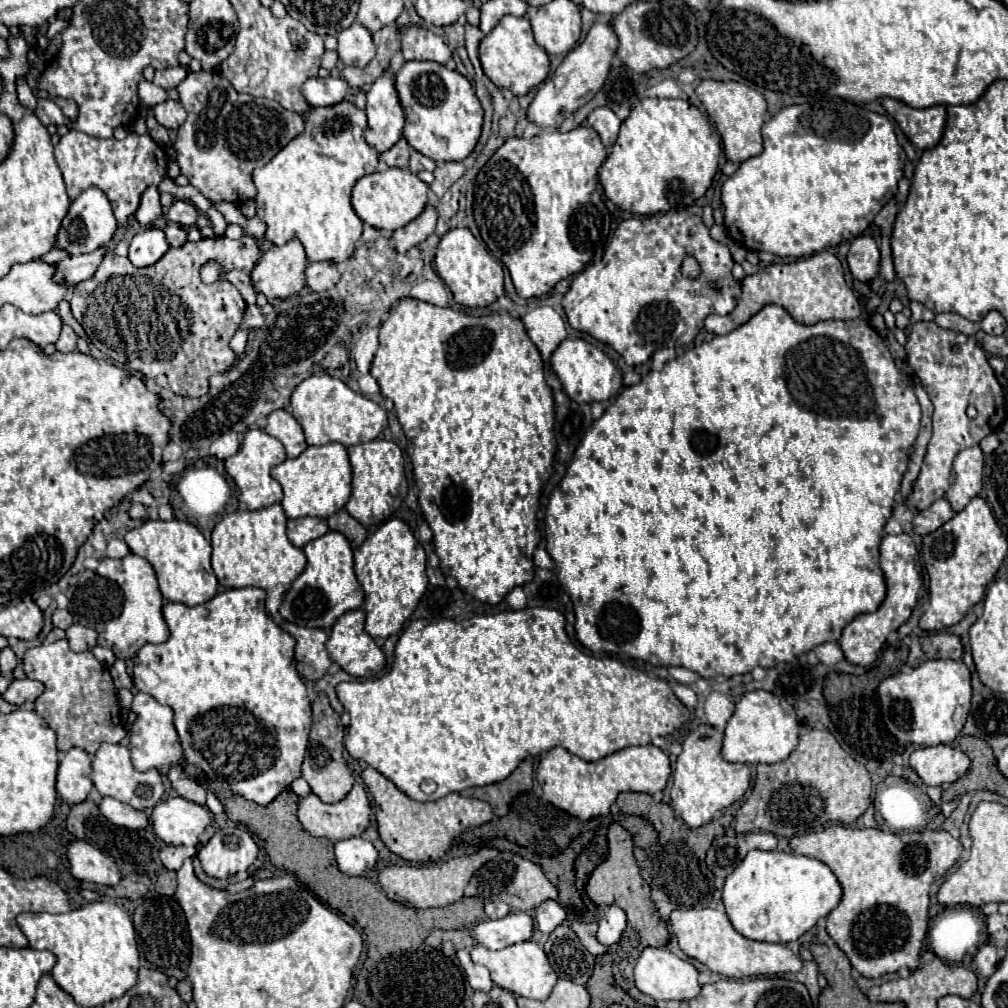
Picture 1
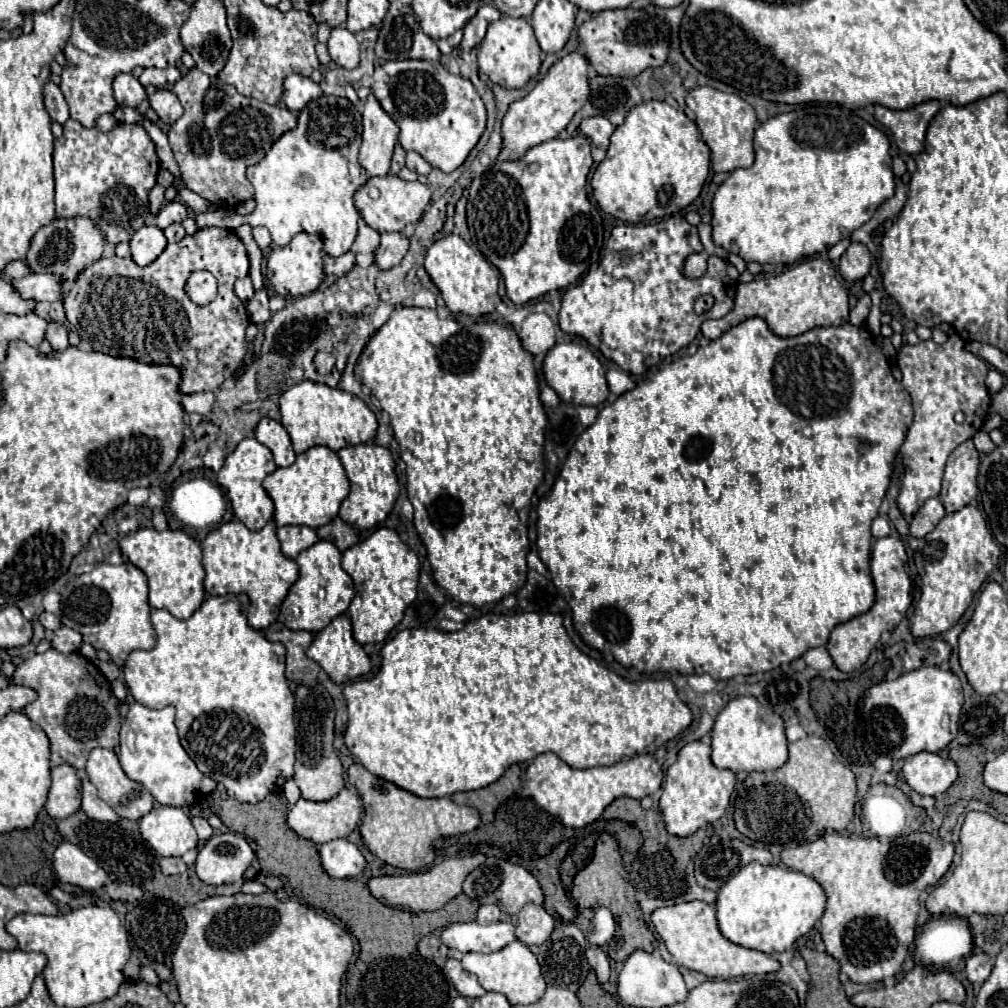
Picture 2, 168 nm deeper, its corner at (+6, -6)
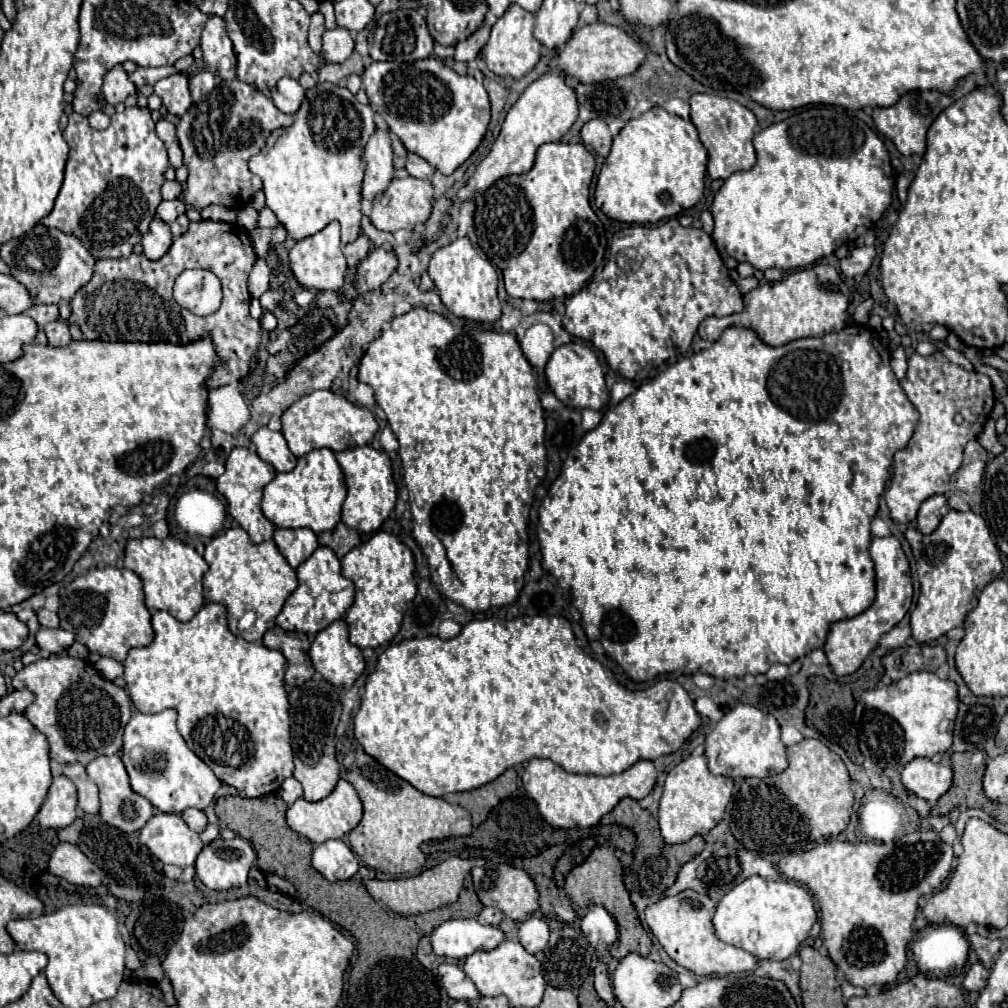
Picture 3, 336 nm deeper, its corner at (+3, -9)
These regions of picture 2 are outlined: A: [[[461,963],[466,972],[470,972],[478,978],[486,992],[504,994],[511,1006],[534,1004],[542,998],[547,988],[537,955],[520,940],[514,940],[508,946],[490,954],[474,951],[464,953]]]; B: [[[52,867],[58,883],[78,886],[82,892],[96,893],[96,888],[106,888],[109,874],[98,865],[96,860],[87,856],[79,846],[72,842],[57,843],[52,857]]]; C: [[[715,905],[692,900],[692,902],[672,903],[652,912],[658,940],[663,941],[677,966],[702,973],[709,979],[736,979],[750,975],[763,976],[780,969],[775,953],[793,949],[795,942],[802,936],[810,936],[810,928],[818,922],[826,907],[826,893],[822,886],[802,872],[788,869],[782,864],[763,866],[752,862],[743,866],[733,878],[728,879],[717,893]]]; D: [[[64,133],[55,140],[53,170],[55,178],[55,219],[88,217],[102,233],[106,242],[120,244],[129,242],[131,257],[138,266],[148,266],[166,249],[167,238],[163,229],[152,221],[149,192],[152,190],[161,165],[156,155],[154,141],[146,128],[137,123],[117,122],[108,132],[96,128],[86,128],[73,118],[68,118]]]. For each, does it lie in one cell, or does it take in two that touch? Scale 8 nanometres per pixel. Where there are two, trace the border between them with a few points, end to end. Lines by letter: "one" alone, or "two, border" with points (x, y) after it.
A: one
B: one
C: two, border (715, 905), (717, 927), (727, 939), (773, 956)
D: two, border (149, 221), (142, 225), (131, 236), (129, 241)

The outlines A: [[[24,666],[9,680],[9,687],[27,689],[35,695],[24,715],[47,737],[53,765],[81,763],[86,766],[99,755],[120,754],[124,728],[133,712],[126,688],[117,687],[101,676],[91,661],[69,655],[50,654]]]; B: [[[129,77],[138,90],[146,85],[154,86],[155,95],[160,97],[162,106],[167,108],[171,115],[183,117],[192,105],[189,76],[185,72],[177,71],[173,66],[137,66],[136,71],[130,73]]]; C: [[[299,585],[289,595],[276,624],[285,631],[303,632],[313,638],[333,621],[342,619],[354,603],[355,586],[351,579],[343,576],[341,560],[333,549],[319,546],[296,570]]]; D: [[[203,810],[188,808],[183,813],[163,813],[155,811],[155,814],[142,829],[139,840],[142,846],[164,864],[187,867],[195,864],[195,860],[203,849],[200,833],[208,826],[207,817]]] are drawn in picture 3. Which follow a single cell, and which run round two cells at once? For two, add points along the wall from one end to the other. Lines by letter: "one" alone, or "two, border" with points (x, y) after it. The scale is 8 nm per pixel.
A: one
B: two, border (180, 72), (160, 78), (153, 85)
C: one
D: two, border (180, 814), (182, 819), (199, 833)

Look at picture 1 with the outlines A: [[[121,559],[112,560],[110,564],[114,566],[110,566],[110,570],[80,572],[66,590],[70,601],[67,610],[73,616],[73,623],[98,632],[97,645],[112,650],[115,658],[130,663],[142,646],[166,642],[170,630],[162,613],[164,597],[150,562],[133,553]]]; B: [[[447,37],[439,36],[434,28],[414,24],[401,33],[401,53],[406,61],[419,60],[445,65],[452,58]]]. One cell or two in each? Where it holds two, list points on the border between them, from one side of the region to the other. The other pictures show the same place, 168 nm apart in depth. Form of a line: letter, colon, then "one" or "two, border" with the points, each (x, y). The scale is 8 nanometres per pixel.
A: one
B: one

